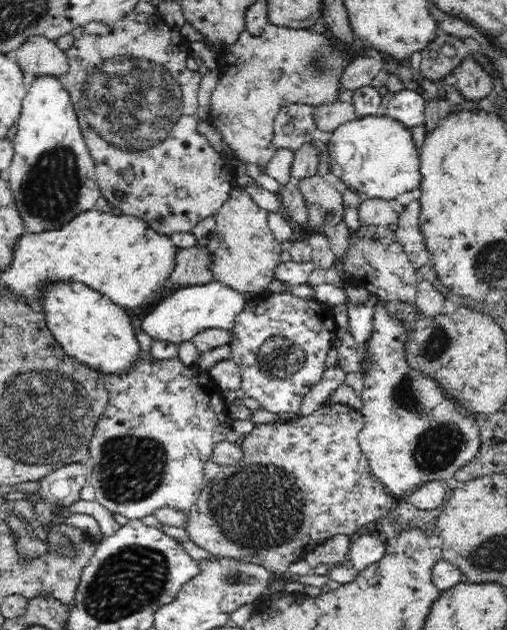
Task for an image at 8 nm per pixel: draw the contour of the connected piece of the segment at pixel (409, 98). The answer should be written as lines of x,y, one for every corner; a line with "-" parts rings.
404,88
387,102
386,116
401,122
407,128
417,127
425,122
426,103
421,94

